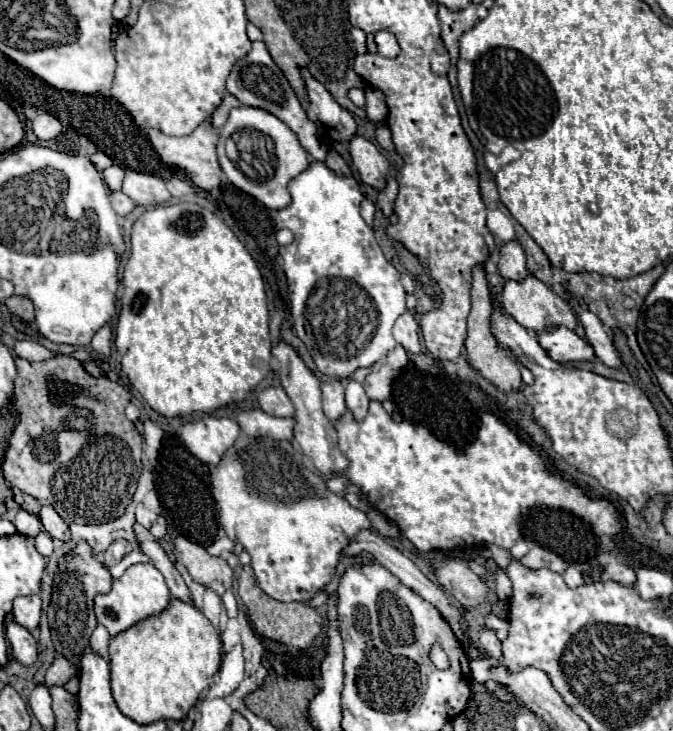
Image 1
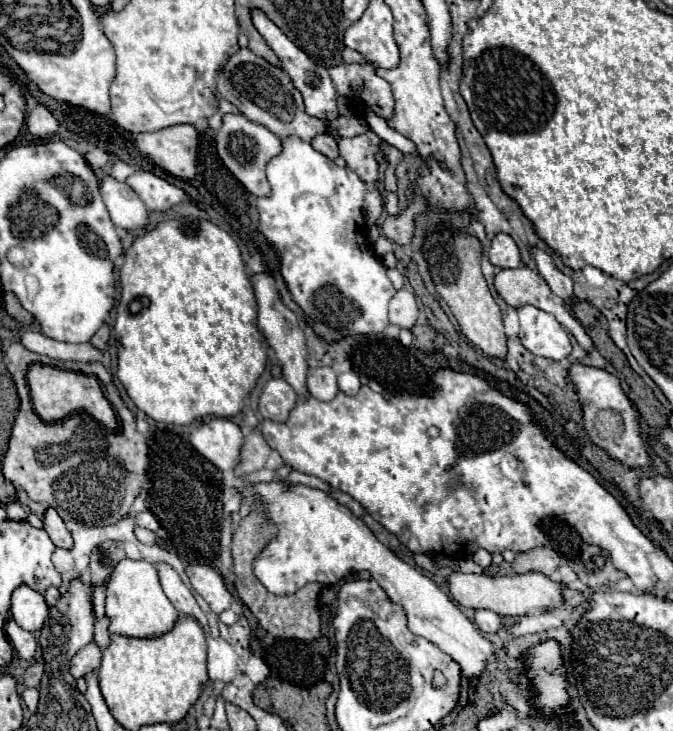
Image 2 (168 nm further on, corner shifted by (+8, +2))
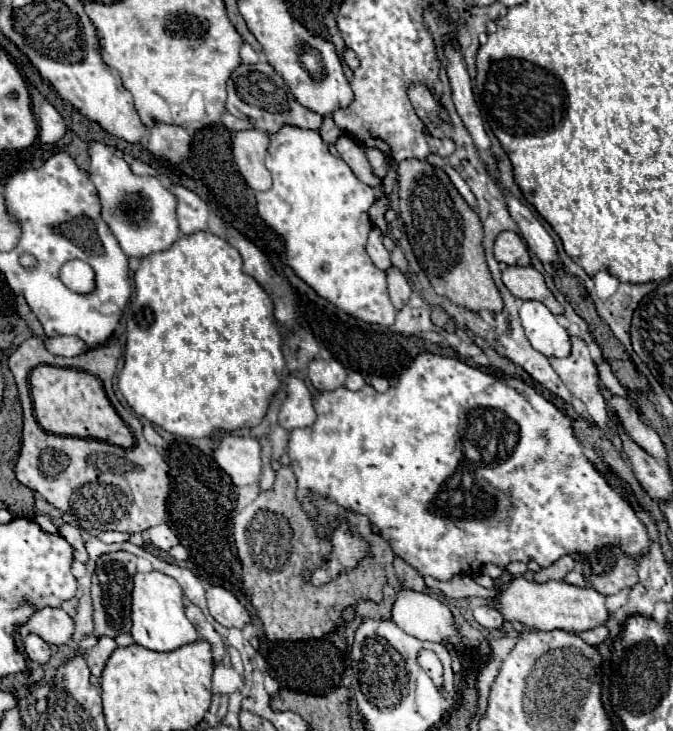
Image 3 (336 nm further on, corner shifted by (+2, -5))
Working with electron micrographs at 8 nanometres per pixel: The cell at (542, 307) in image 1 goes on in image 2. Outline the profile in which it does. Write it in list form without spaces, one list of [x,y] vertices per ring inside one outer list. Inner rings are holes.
[[[520,266],[514,270],[500,270],[500,274],[494,280],[494,288],[508,306],[522,308],[526,304],[532,304],[552,314],[568,332],[574,334],[580,346],[586,346],[590,342],[580,322],[570,314],[570,310],[566,310],[562,302],[554,300],[554,294],[550,292],[546,280],[538,272],[526,266]]]

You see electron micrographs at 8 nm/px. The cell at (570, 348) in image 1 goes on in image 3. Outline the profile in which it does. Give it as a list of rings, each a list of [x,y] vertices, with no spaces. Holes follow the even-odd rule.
[[[522,301],[520,319],[530,345],[546,357],[566,357],[570,337],[550,309],[540,301]]]

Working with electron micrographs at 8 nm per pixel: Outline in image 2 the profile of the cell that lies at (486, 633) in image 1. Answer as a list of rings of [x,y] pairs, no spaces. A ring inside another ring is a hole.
[[[476,610],[476,616],[474,616],[474,622],[478,624],[478,628],[482,632],[498,632],[500,630],[500,616],[490,612],[490,610]]]

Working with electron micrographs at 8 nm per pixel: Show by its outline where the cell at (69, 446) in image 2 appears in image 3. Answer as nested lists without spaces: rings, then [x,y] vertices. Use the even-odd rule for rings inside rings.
[[[30,337],[10,355],[8,365],[14,373],[24,411],[22,455],[16,463],[16,477],[22,485],[40,493],[48,503],[76,517],[76,521],[84,529],[112,529],[122,533],[136,533],[166,521],[166,499],[170,493],[168,465],[162,459],[162,455],[142,437],[142,425],[138,417],[130,415],[130,427],[136,437],[136,445],[132,449],[122,449],[118,445],[110,445],[98,439],[52,435],[36,423],[32,413],[32,399],[28,393],[30,371],[44,363],[88,371],[94,377],[102,379],[106,391],[112,391],[112,377],[116,371],[118,357],[118,337],[110,337],[104,345],[90,347],[86,353],[76,357],[56,357],[50,351],[46,351],[44,341],[40,337]]]

